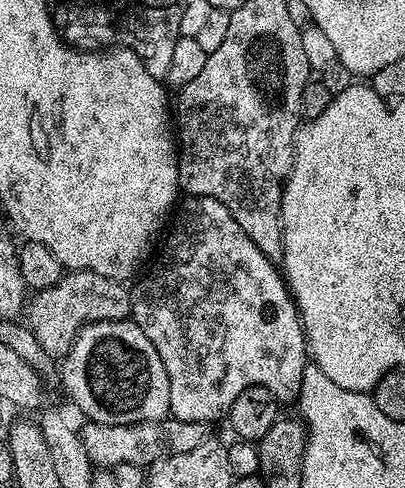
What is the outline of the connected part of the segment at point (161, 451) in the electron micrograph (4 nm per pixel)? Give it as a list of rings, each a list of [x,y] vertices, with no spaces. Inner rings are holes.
[[[172,415],[164,421],[148,421],[147,424],[107,425],[90,421],[84,424],[79,429],[81,443],[87,451],[90,464],[98,468],[112,469],[123,462],[149,467],[159,459],[183,455],[183,451],[192,451],[199,447],[199,443],[208,441],[211,437],[210,426],[206,422],[187,423]]]

